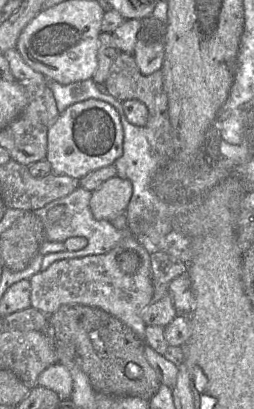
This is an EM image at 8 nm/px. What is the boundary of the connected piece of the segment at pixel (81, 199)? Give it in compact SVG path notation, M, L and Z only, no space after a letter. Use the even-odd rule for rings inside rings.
M78 187L73 192L68 194L63 198L56 199L52 202L49 202L44 207L35 210L35 214L41 219L45 228L45 240L55 241L55 242L65 242L68 238L81 236L85 237L88 240L88 244L85 248L77 251L62 251L56 253L49 253L43 257L41 264L41 271L48 269L48 267L62 259L66 258L82 258L89 255L105 254L110 251L124 236L124 233L117 229L110 221L108 220L97 220L93 216L90 210L90 199L92 191L86 190L85 188ZM59 205L65 206L65 212L59 223L49 225L47 223L47 214L48 212Z

